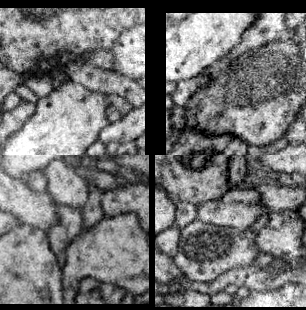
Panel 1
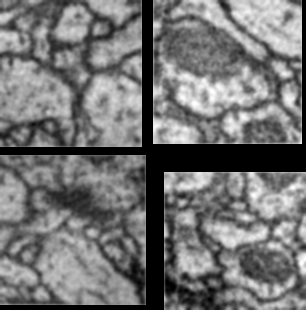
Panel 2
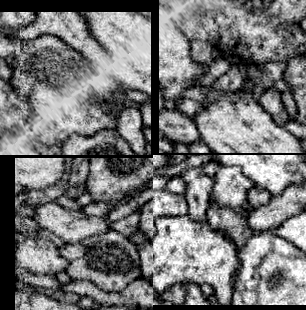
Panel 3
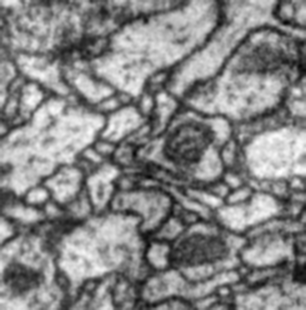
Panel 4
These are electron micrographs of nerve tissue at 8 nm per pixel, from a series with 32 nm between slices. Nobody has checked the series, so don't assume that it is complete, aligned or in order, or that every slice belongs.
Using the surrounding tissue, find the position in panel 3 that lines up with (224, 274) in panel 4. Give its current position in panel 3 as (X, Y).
(87, 283)

